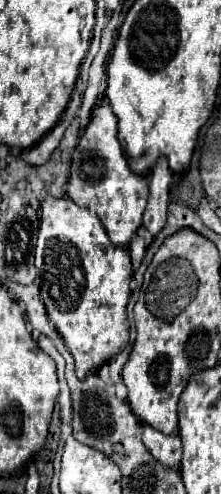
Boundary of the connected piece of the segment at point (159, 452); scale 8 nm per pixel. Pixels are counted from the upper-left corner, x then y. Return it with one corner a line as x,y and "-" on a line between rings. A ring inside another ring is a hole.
144,424
142,430
142,442
146,450
162,464
168,466
168,470
180,470
182,462
182,444
178,434
162,434
156,428

